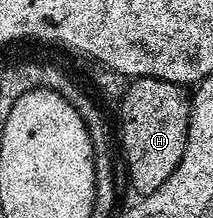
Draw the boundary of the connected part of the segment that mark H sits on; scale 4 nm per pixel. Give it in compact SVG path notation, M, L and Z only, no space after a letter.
M134 78L125 90L119 103L119 141L126 146L121 155L129 166L129 183L137 190L138 196L155 193L155 189L175 173L187 145L190 102L190 92L182 84L162 79Z

